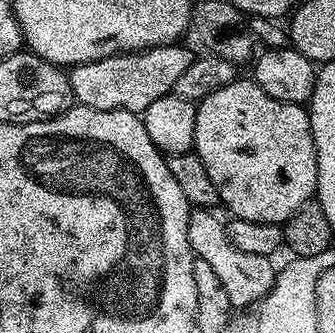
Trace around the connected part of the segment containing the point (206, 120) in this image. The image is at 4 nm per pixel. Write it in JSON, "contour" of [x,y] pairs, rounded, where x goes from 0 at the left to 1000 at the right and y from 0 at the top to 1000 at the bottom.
{"contour":[[[704,234],[701,246],[591,300],[576,450],[600,471],[600,495],[612,495],[636,556],[648,556],[657,613],[678,619],[699,655],[842,676],[899,616],[931,607],[943,583],[952,511],[919,324],[803,291],[746,234]]]}

